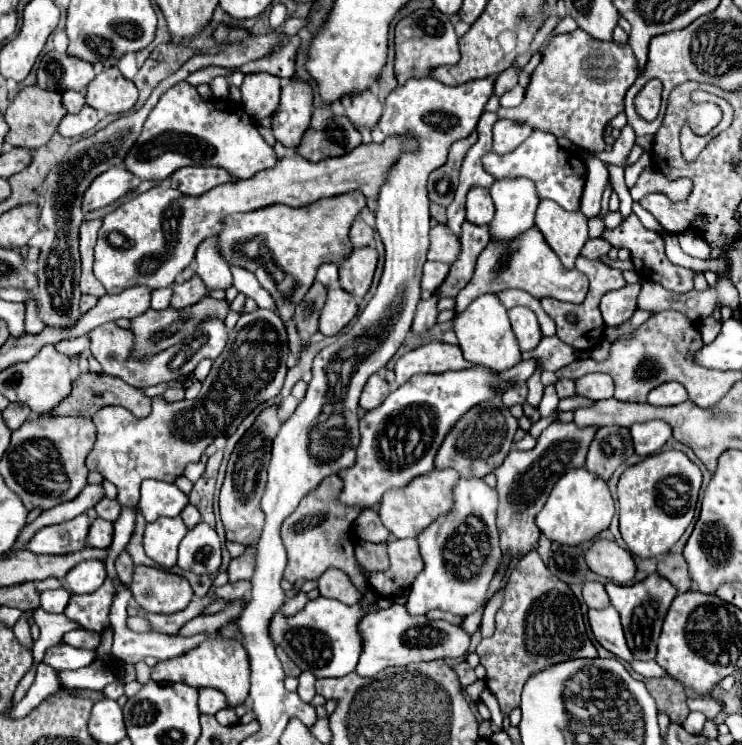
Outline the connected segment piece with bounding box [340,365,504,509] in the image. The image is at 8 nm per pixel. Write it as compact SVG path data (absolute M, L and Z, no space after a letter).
M486 367L448 371L440 375L416 375L396 387L382 405L360 419L360 447L356 465L340 471L344 489L340 503L378 509L382 495L392 487L404 487L420 473L434 469L434 457L452 425L474 405L494 397L494 385L504 383Z

